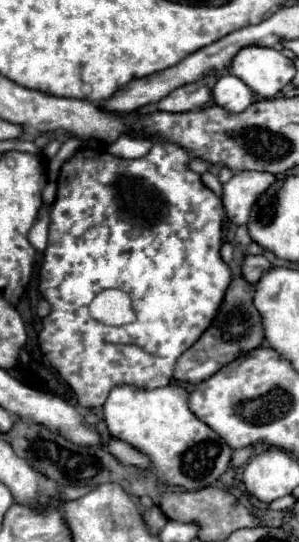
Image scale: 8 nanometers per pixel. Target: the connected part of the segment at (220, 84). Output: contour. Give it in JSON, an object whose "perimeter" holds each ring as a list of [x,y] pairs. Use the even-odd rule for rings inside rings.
{"perimeter":[[[226,73],[216,81],[216,85],[212,89],[212,97],[214,97],[216,105],[224,107],[226,111],[238,113],[252,103],[254,91],[236,75]]]}

